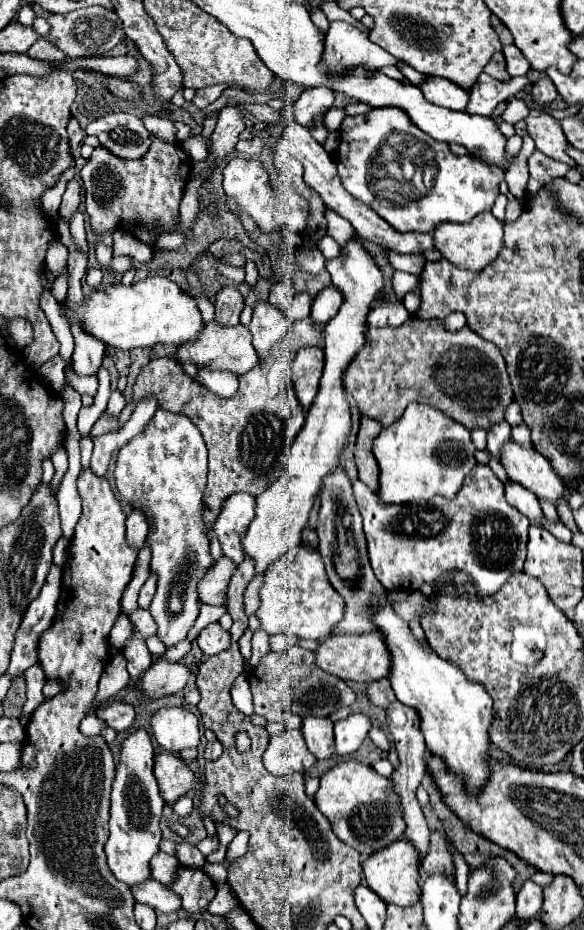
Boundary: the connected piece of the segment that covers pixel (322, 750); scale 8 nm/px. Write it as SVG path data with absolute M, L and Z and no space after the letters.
M307 716L303 720L301 732L305 736L305 742L309 750L317 758L329 758L335 750L333 742L333 722L329 718L317 718L317 716Z

